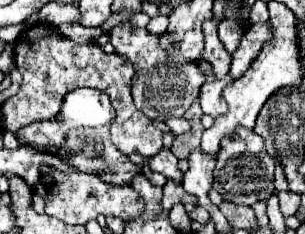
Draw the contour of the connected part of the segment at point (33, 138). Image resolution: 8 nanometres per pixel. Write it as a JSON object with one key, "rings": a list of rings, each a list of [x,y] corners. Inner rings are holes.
{"rings":[[[76,88],[64,98],[62,110],[56,120],[26,126],[24,130],[20,130],[18,140],[20,144],[40,146],[56,154],[80,172],[96,172],[102,180],[108,180],[112,184],[130,184],[130,180],[140,172],[140,168],[136,168],[128,158],[124,158],[124,154],[120,154],[112,146],[112,142],[108,142],[108,130],[114,118],[116,112],[108,94],[98,88]]]}

